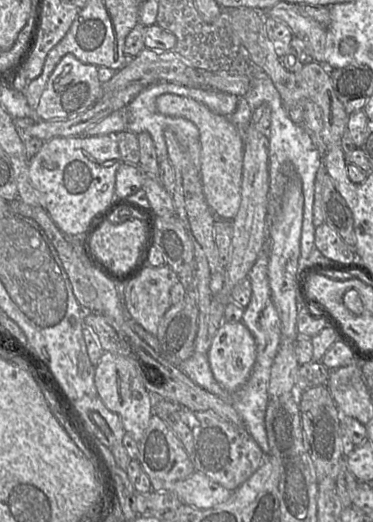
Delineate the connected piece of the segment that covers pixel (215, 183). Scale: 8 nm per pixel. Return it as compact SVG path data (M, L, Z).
M162 94L156 99L157 110L168 116L182 117L199 129L203 192L210 208L219 218L233 219L241 203L244 144L229 117L211 111L202 103L184 96Z

